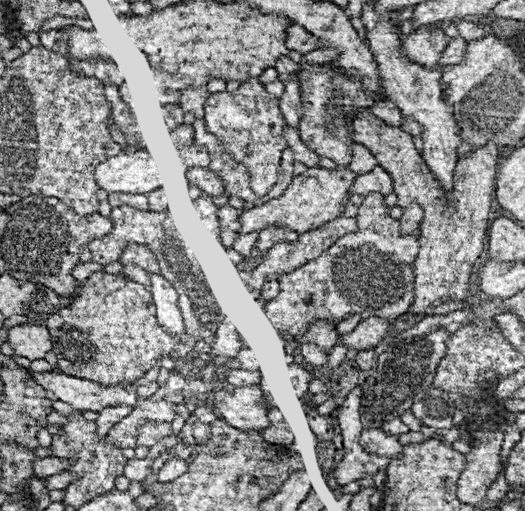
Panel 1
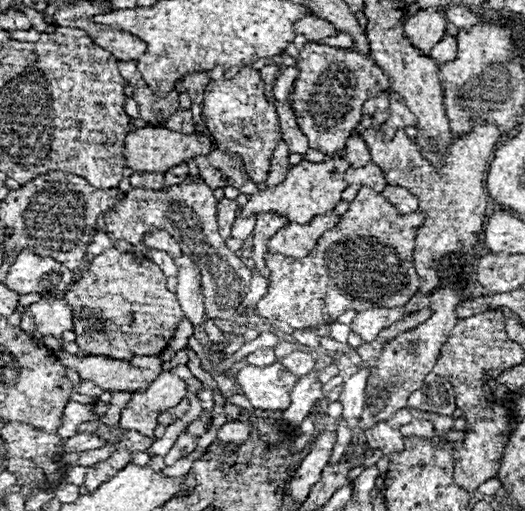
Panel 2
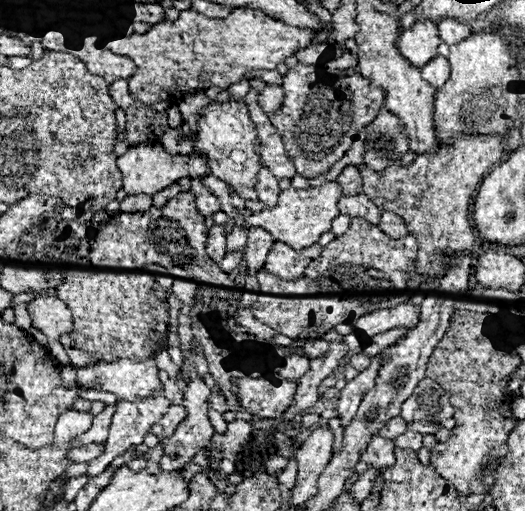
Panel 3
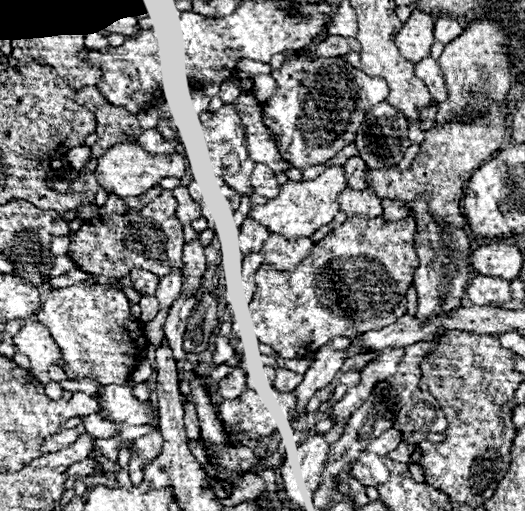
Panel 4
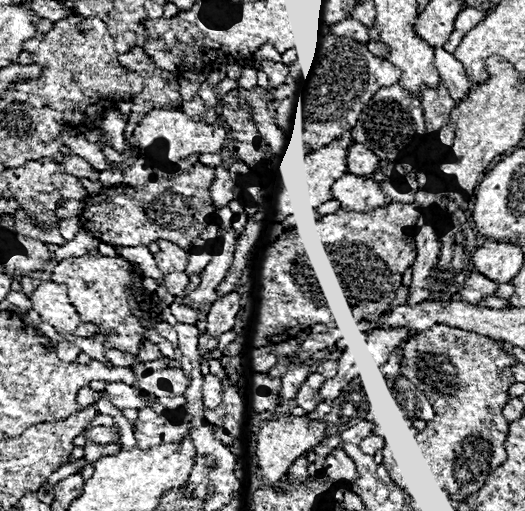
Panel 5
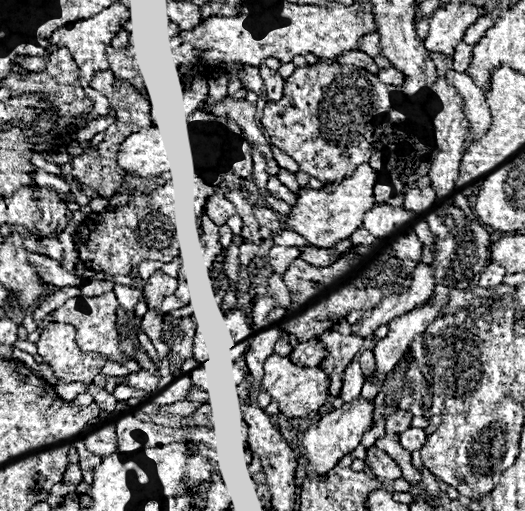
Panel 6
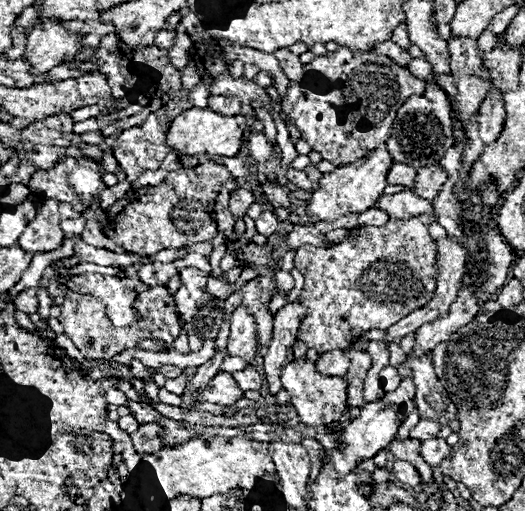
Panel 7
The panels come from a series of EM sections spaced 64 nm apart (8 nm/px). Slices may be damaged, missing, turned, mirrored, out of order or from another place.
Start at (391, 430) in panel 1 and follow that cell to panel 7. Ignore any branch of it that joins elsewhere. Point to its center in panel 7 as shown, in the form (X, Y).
(425, 429)

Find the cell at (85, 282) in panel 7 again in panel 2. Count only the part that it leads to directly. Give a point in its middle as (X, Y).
(121, 310)

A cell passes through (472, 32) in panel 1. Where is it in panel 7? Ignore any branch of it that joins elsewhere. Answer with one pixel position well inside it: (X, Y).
(498, 25)

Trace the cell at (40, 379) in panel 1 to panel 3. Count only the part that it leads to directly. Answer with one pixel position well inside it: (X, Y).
(130, 380)

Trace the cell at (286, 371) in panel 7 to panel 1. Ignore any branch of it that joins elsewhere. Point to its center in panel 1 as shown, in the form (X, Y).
(242, 407)

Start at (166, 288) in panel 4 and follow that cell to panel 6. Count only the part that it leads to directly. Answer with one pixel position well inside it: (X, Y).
(209, 248)

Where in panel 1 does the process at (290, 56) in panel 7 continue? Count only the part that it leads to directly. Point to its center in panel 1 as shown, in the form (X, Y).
(290, 106)

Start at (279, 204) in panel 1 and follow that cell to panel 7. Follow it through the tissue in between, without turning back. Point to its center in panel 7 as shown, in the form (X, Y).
(353, 189)

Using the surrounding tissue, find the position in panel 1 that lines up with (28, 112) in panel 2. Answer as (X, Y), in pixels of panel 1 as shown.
(8, 135)

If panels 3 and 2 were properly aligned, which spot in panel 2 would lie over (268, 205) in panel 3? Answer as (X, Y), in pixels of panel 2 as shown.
(277, 180)

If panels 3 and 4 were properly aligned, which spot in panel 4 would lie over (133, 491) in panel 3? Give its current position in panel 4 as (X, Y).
(112, 510)

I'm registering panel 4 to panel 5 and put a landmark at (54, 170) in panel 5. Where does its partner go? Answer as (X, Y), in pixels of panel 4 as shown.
(31, 207)

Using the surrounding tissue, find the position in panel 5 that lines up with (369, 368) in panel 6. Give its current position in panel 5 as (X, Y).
(332, 378)

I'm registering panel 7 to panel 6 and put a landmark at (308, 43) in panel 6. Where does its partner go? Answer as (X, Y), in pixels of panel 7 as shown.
(332, 30)

